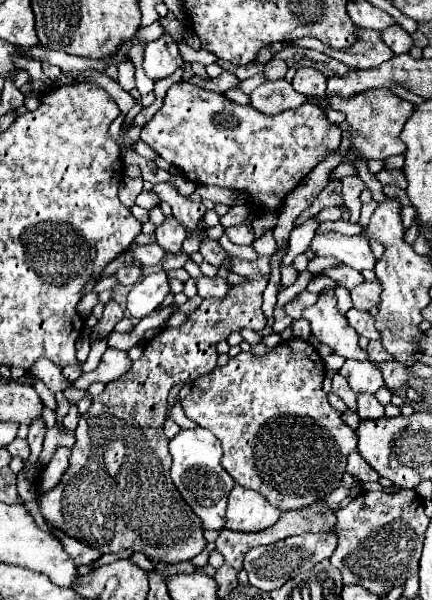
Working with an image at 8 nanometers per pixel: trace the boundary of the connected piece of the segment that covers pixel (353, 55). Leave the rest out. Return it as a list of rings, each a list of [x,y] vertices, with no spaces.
[[[356,27],[356,29],[360,31],[360,37],[352,45],[352,49],[333,49],[320,40],[311,37],[304,37],[290,43],[294,47],[320,51],[332,59],[338,59],[340,63],[344,63],[344,65],[348,65],[352,69],[372,69],[372,67],[378,67],[384,61],[394,57],[394,53],[384,45],[378,31],[370,31],[370,29],[362,29],[362,27]]]

